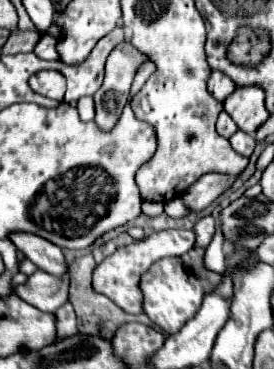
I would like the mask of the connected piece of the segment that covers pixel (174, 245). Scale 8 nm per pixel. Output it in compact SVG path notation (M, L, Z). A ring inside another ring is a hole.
M167 229L167 231L157 231L141 241L135 241L127 247L117 249L113 255L105 257L95 269L93 269L93 289L107 296L125 313L129 315L139 315L143 313L143 295L139 289L139 279L141 273L145 273L151 263L155 263L161 257L167 255L183 255L195 245L195 231L181 231L181 229Z

